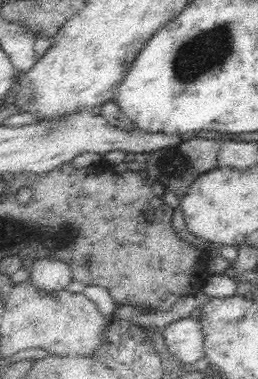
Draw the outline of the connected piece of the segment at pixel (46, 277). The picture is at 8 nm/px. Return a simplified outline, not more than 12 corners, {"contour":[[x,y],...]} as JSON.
{"contour":[[34,261],[29,283],[43,293],[65,290],[72,272],[65,261]]}

